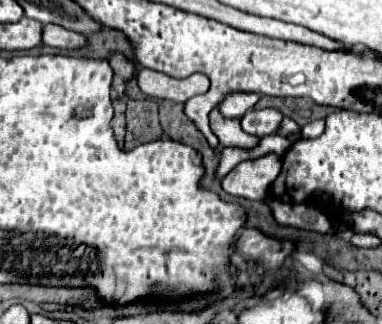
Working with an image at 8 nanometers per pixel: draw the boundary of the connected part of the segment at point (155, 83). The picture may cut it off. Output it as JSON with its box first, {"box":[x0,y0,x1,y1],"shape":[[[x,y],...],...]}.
{"box":[139,69,209,103],"shape":[[[145,69],[143,73],[145,75],[139,75],[139,89],[145,95],[157,97],[157,99],[171,99],[171,101],[185,103],[189,97],[201,95],[209,87],[207,75],[191,75],[187,79],[173,79],[149,69]]]}

